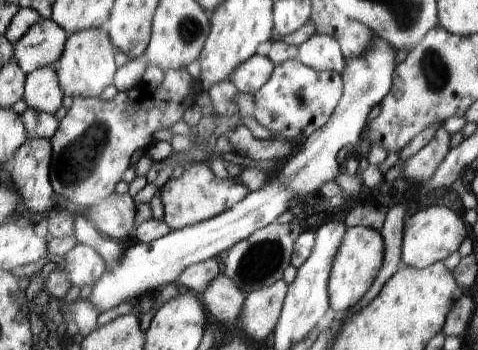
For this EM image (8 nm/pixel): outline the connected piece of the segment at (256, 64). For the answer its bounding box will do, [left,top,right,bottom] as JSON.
[230,54,275,93]

